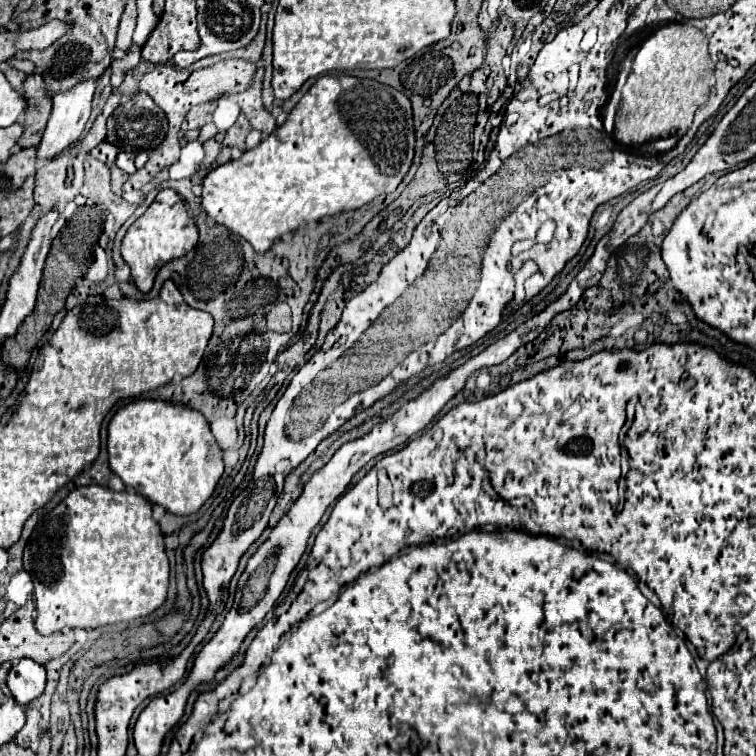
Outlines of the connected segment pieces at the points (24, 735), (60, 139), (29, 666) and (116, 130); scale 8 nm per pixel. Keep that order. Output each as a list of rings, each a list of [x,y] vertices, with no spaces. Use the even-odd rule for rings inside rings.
[[[27,708],[27,722],[25,726],[19,730],[19,736],[15,736],[15,742],[21,744],[21,746],[29,746],[29,748],[35,748],[35,744],[39,742],[39,710],[35,708]]]
[[[85,80],[71,90],[53,96],[53,110],[37,150],[39,160],[55,158],[81,136],[89,120],[95,86],[95,80]]]
[[[19,660],[7,674],[7,688],[21,706],[27,706],[45,690],[45,668],[33,660]]]
[[[135,92],[133,96],[125,98],[107,120],[107,142],[115,144],[119,150],[133,154],[157,148],[163,142],[165,134],[167,134],[165,112],[159,106],[155,106],[151,96],[147,96],[145,92]]]

